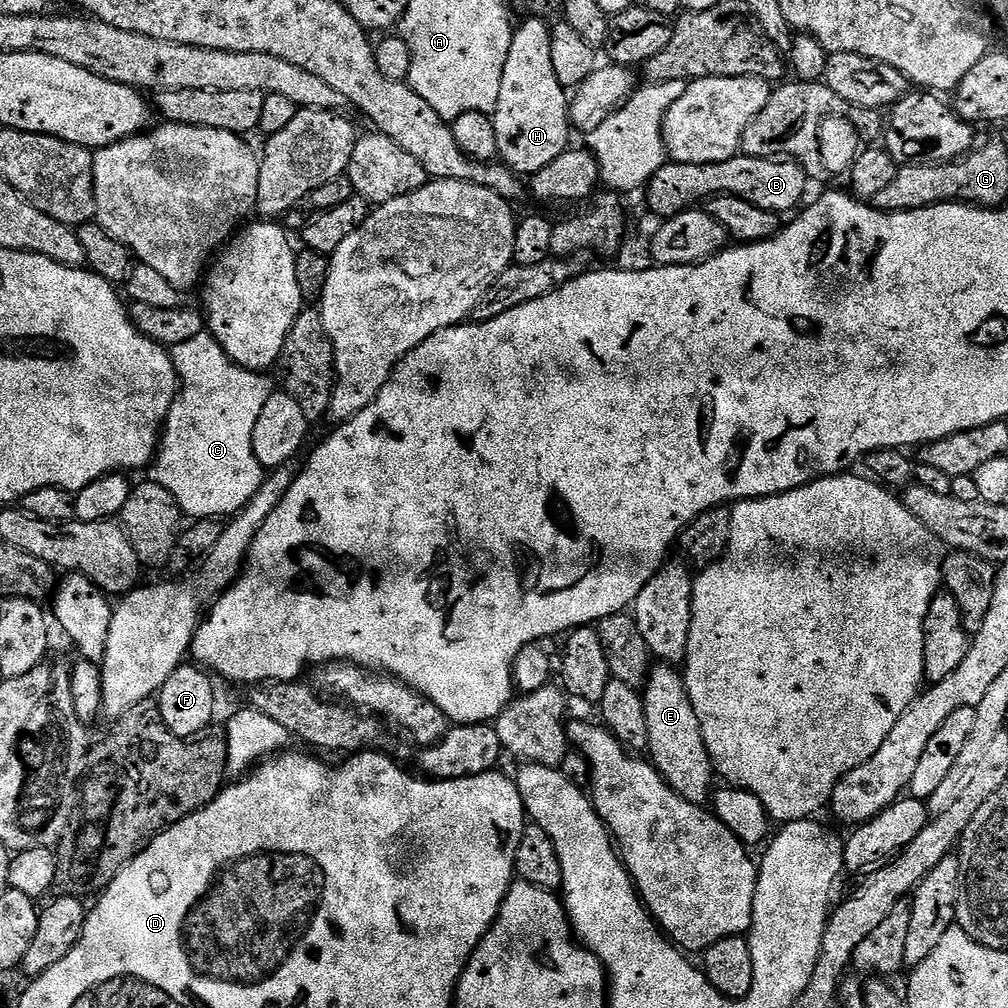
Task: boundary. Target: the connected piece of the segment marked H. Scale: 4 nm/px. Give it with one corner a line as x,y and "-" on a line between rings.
527,18
515,25
510,42
510,54
506,54
506,66
502,70
502,86
498,90
498,106
491,113
494,134
498,138
498,156
517,174
531,174
550,166
558,154
568,151
570,141
570,96
558,82
550,59
552,30
544,18

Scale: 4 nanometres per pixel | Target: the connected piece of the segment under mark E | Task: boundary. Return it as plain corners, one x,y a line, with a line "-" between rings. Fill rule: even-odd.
657,663
648,675
642,695
646,706
646,752
650,763
679,796
688,802
707,805
714,791
714,765
704,741
702,726
698,722
698,714
694,714
694,702
690,702
683,675
673,665

